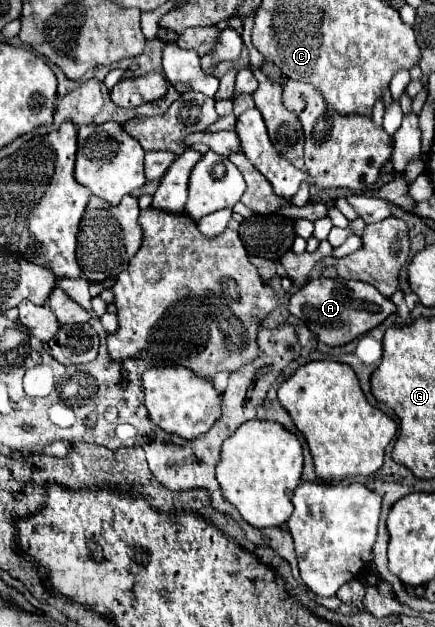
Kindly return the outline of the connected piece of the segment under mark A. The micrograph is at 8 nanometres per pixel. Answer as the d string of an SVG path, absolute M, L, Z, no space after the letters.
M321 277L307 281L299 291L291 295L289 311L301 319L319 341L335 347L345 345L381 325L395 311L395 305L369 283Z

